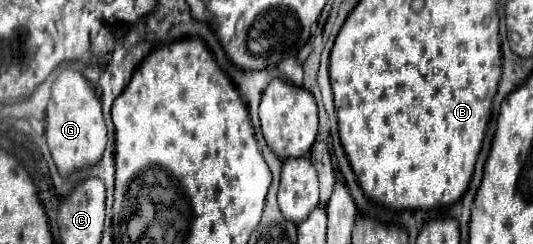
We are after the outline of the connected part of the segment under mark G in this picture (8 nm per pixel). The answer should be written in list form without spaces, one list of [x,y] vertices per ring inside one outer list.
[[[63,68],[57,76],[57,80],[51,86],[51,98],[47,106],[47,144],[53,156],[55,166],[59,168],[59,174],[65,178],[77,168],[95,164],[107,142],[107,126],[103,120],[103,108],[101,108],[101,98],[97,96],[95,88],[91,82],[77,70],[73,68]]]

